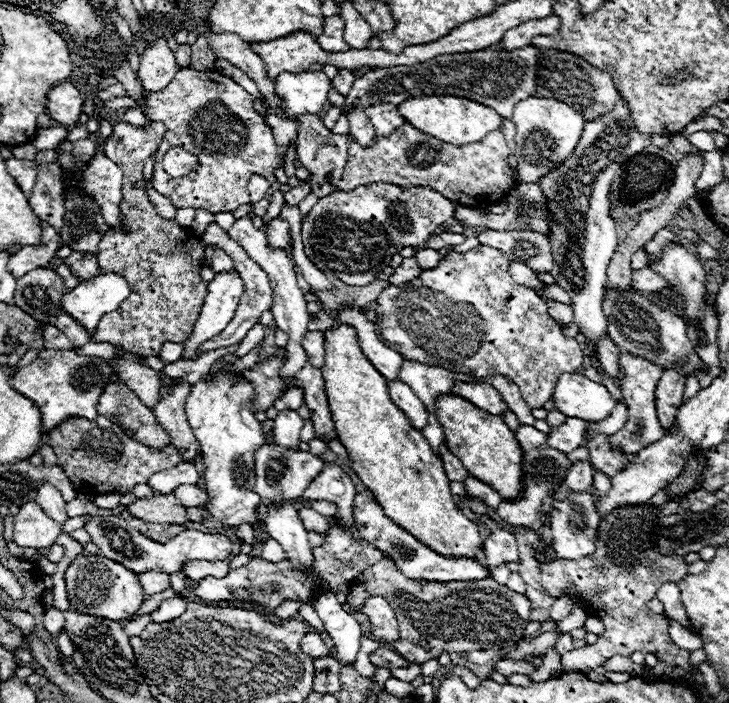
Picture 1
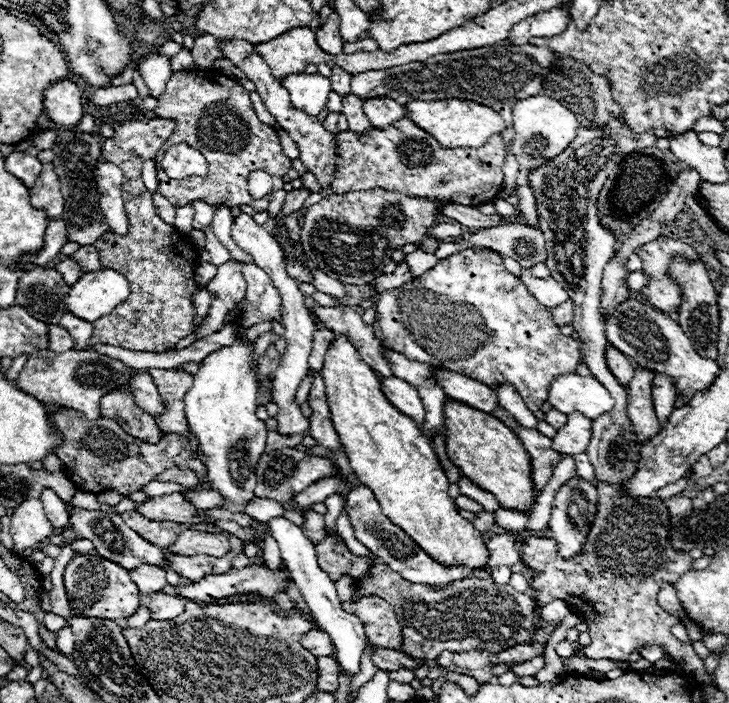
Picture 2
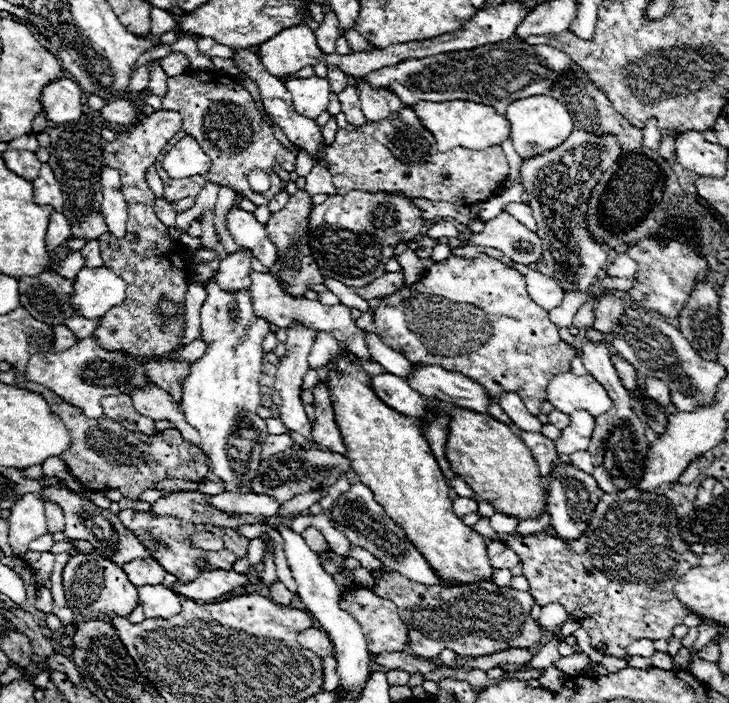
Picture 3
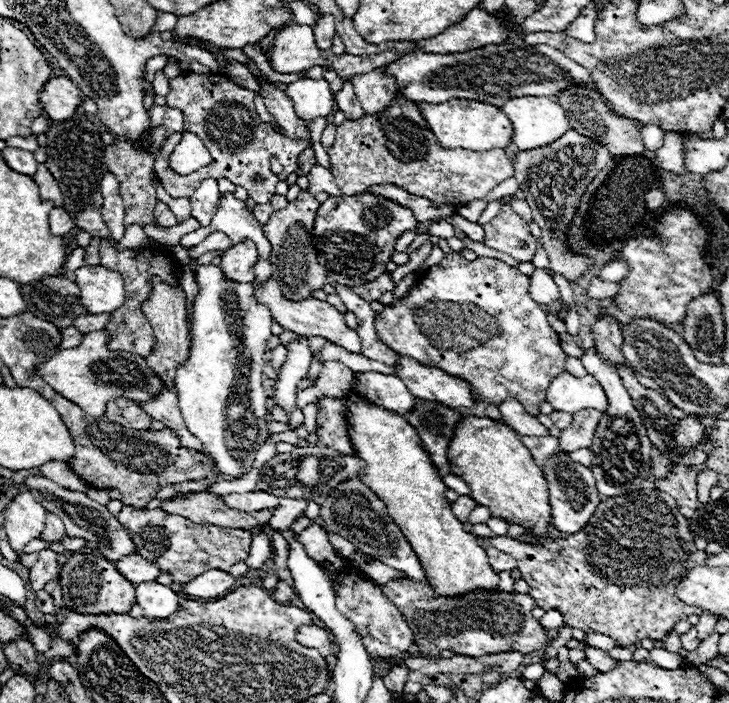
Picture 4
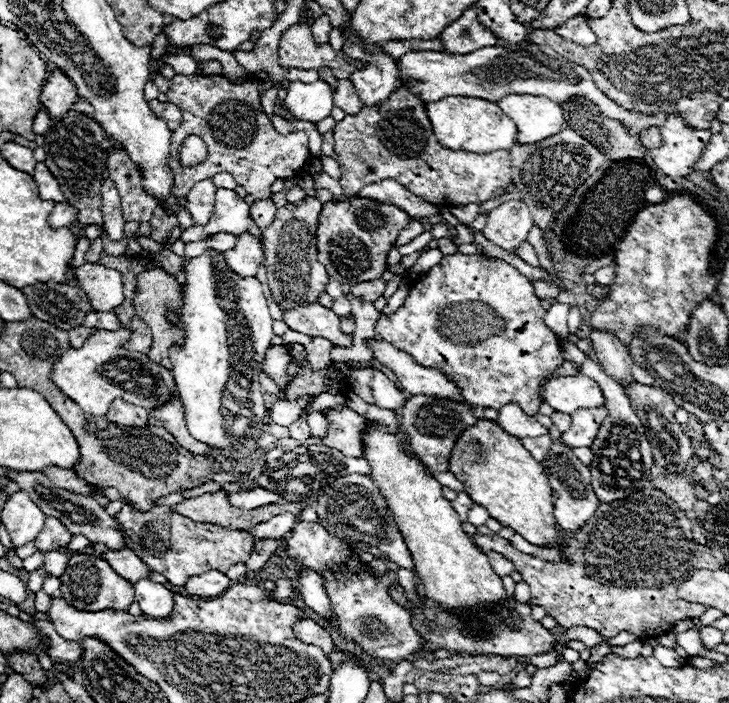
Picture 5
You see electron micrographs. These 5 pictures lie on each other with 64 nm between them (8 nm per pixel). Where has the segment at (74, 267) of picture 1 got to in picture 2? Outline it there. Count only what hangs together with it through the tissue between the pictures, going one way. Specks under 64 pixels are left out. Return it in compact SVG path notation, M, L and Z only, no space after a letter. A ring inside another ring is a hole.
M86 246L86 248L80 248L78 252L74 252L70 258L74 258L82 272L98 272L102 266L100 266L100 256L98 256L98 250L94 246Z

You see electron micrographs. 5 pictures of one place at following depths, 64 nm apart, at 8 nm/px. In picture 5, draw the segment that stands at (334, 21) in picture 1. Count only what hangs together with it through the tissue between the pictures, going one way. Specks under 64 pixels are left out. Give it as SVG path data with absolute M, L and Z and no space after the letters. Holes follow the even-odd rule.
M324 14L320 18L316 18L312 24L310 24L310 30L314 34L314 42L316 44L328 44L330 40L330 30L332 30L332 22L330 18Z

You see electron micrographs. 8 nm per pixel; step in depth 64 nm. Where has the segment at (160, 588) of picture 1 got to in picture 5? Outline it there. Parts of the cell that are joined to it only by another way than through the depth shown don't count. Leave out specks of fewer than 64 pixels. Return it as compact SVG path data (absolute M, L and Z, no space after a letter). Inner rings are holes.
M130 548L118 552L104 552L100 554L100 558L110 562L110 566L114 566L114 570L118 570L118 574L122 574L122 578L126 578L132 584L142 578L148 578L152 572L152 568L146 562L142 562Z

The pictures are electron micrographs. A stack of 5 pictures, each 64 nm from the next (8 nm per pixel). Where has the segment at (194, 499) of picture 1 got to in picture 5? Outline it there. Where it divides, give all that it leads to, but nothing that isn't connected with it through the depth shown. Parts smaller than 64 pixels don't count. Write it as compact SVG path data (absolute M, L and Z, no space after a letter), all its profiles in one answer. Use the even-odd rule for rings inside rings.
M262 488L250 490L246 494L228 494L228 498L230 498L232 506L242 508L242 510L254 510L254 508L260 508L260 506L282 502L282 498L278 494L274 494L270 490L262 490Z

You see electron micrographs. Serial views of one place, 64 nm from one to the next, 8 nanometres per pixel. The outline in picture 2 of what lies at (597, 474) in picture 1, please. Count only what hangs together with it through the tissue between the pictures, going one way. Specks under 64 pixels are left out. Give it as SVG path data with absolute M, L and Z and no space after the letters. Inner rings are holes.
M596 482L596 490L598 490L598 502L600 502L600 504L598 504L598 514L596 514L594 526L592 526L592 530L590 530L590 534L588 534L586 552L578 554L578 556L572 558L572 560L564 560L564 558L558 554L558 550L556 550L556 542L554 542L554 540L550 540L550 538L536 538L536 536L528 536L528 538L524 538L524 542L522 542L522 556L524 556L524 560L528 562L528 566L534 570L534 588L536 588L536 592L538 592L538 600L542 600L542 602L564 600L564 602L568 602L570 608L572 608L574 612L578 612L584 620L592 620L592 622L594 622L594 626L588 630L590 636L592 636L592 644L588 647L580 648L582 654L584 654L586 658L592 660L600 660L600 658L628 660L628 656L630 656L636 648L640 648L640 646L644 646L644 644L656 644L656 646L660 646L670 658L678 658L678 660L682 660L682 666L684 666L686 674L690 674L694 680L710 684L712 680L710 680L708 674L704 672L704 662L696 656L696 652L692 650L692 646L686 646L686 644L678 642L678 640L670 634L670 628L672 628L674 624L678 624L678 618L672 616L672 614L666 614L666 612L658 606L658 602L656 602L656 594L658 594L660 586L662 586L662 584L676 584L676 582L680 580L680 576L682 576L684 572L690 570L690 564L692 564L692 558L690 558L688 554L682 554L682 552L674 550L674 548L670 546L668 538L666 538L666 526L668 526L668 518L670 518L668 508L666 508L664 502L658 500L658 498L626 498L626 496L624 496L624 498L618 498L618 494L620 494L620 492L618 492L618 486L612 486L612 484L608 484L608 482Z

